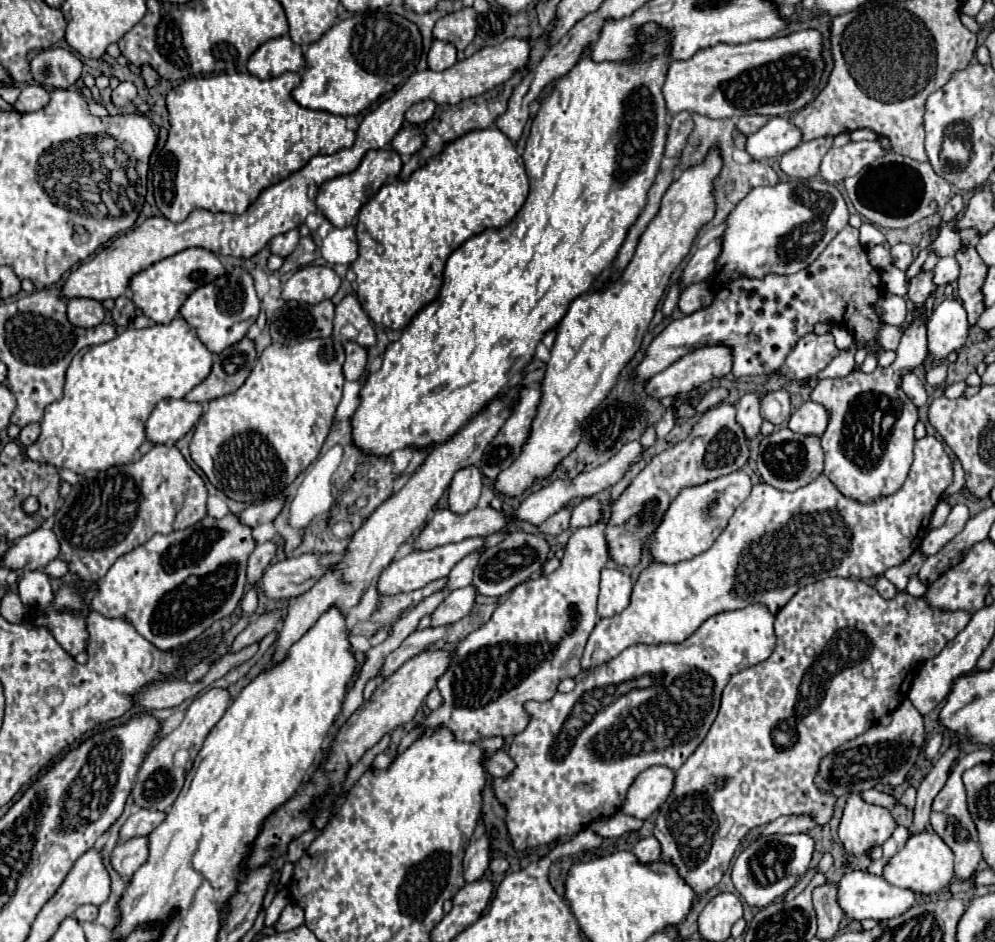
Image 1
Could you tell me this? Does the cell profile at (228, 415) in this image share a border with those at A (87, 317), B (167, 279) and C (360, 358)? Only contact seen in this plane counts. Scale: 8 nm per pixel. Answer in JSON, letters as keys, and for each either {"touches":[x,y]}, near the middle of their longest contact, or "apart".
{"A":"apart","B":"apart","C":{"touches":[343,363]}}

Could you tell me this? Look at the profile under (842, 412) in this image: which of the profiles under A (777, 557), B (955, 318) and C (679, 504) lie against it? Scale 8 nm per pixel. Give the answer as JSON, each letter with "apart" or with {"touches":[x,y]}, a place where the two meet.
{"A":{"touches":[880,497]},"B":{"touches":[926,338]},"C":"apart"}

